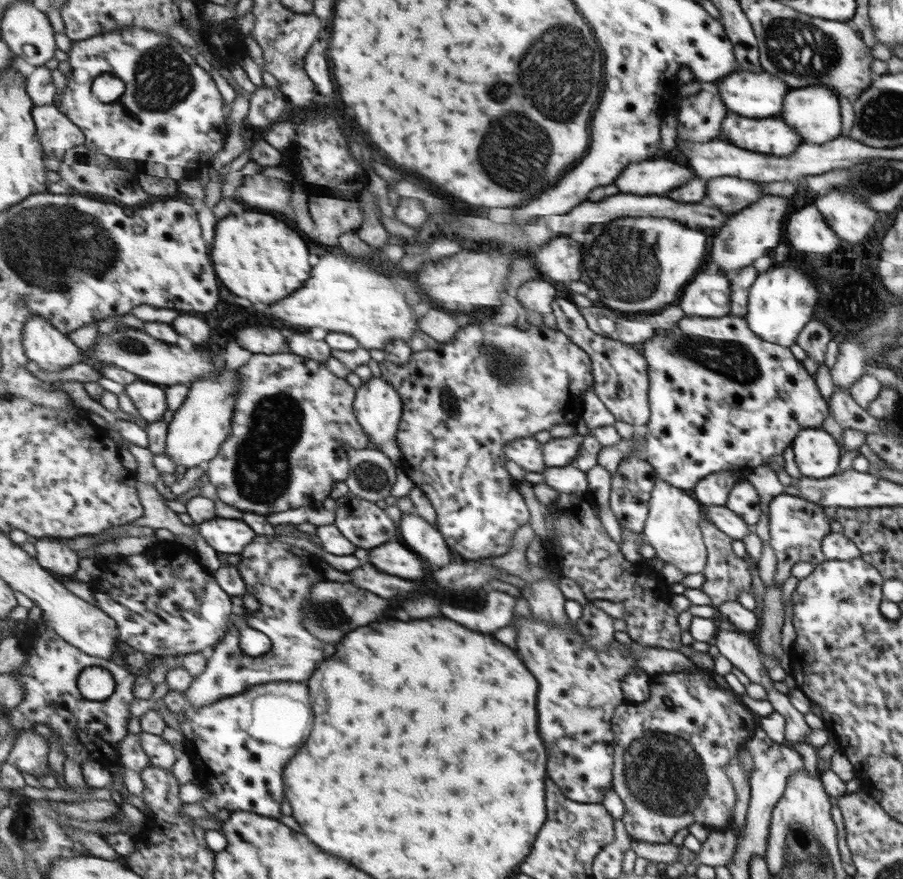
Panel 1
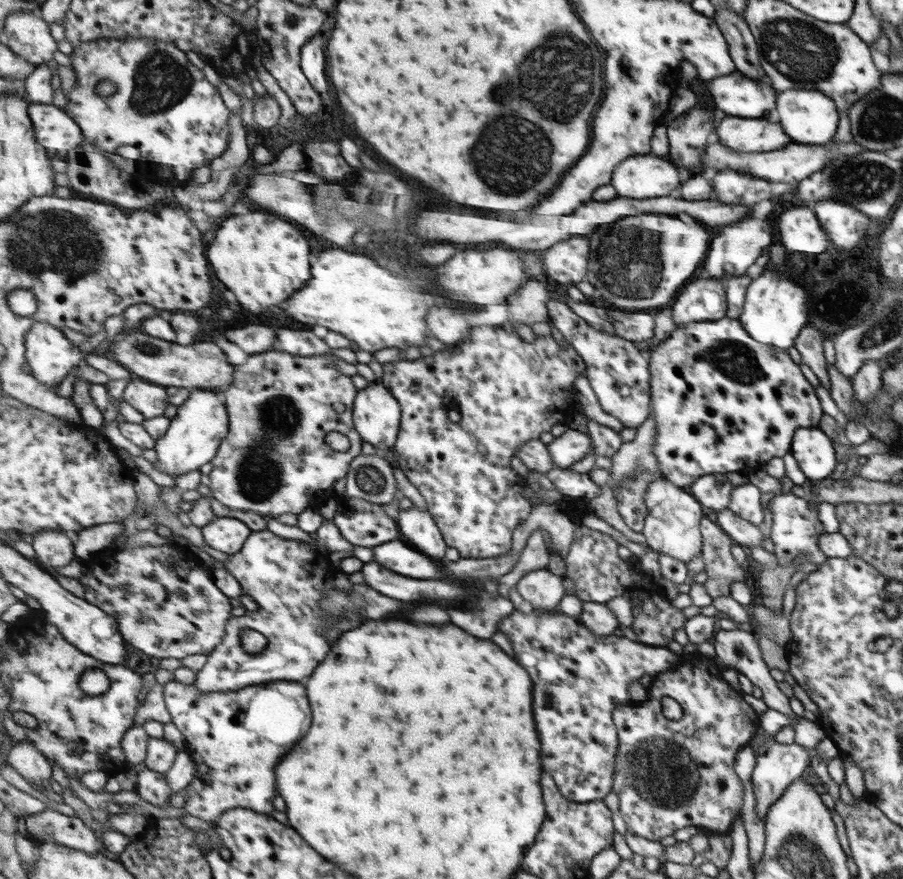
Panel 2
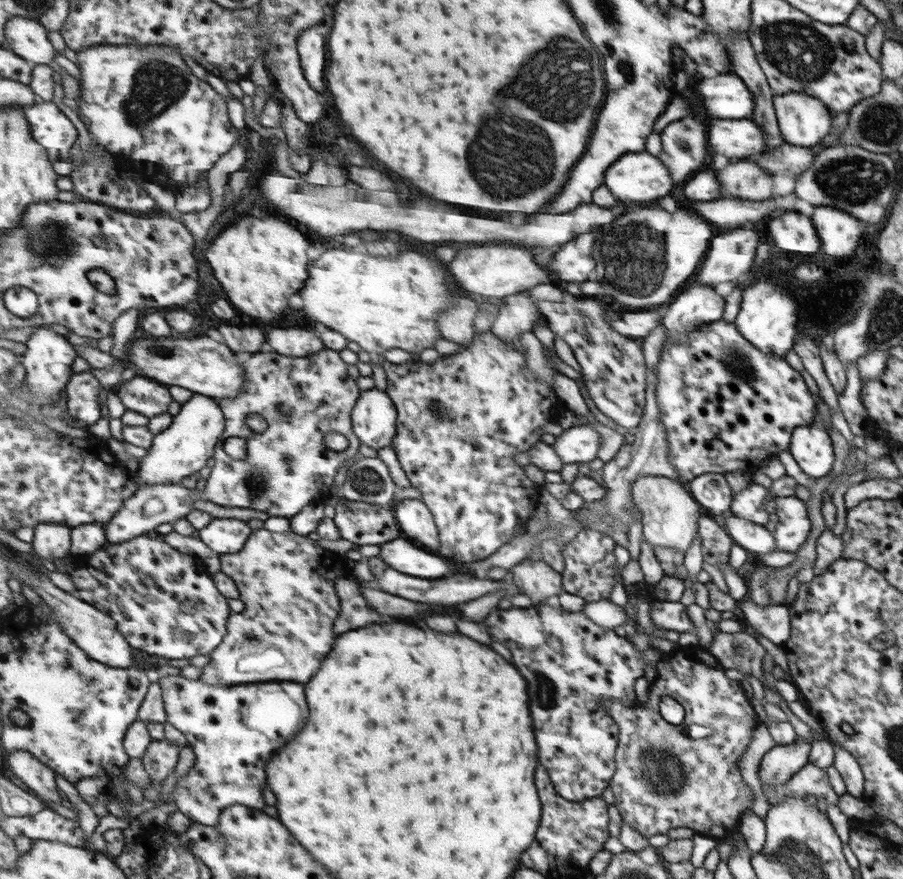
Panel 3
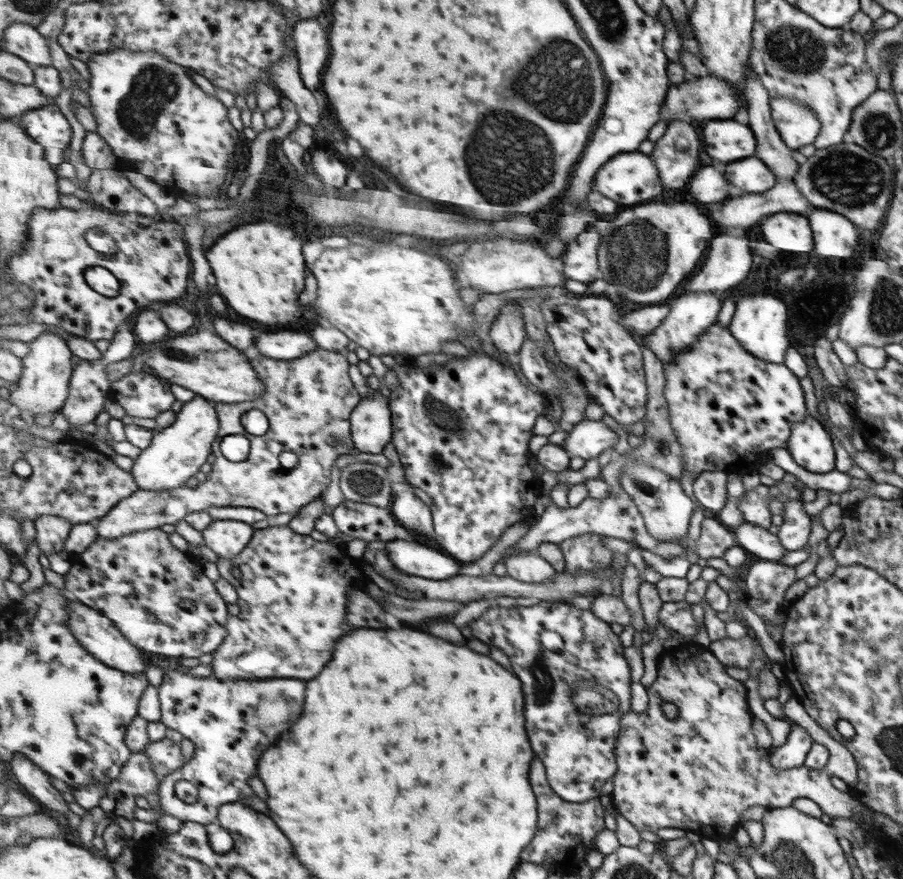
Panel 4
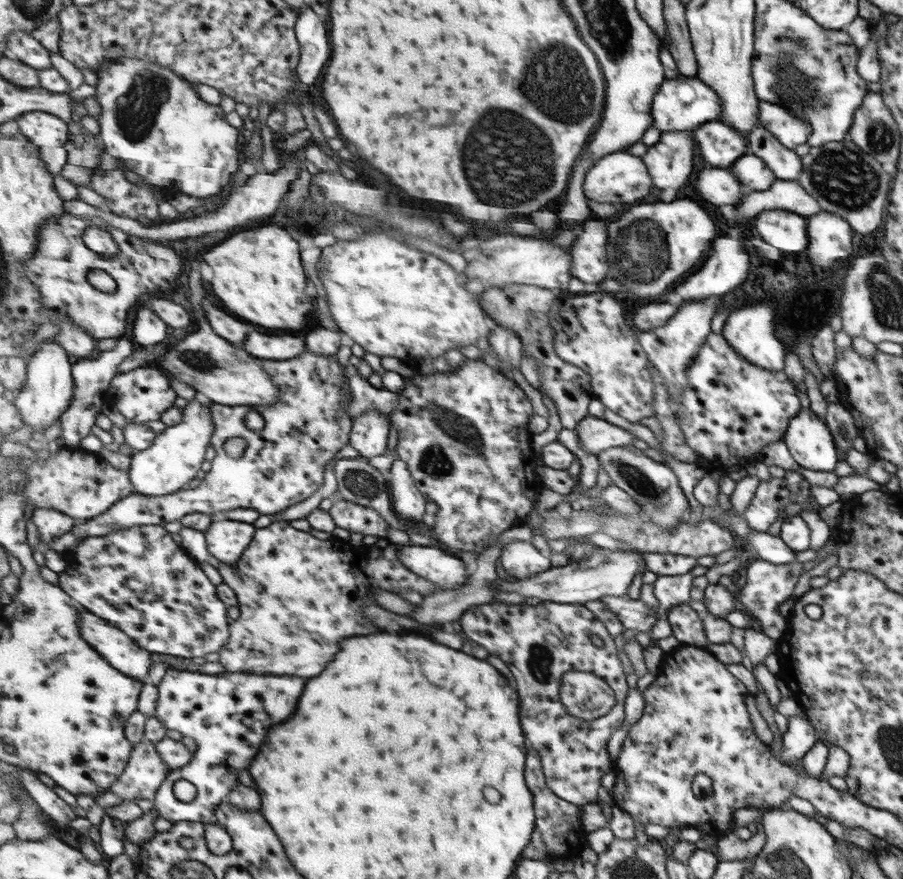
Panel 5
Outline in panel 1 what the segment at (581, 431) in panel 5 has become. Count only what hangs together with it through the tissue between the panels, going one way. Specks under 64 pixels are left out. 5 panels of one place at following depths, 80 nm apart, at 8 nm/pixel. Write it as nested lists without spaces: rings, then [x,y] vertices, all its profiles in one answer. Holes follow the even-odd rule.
[[[581,434],[570,436],[569,438],[552,437],[542,444],[543,456],[547,467],[562,467],[575,464],[579,456],[581,444],[583,444]]]

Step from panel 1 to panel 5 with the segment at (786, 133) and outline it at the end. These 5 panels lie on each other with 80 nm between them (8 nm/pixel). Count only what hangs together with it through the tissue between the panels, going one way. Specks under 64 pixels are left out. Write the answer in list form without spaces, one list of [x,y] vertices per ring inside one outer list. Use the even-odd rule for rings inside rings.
[[[715,120],[700,124],[692,132],[693,142],[711,167],[728,169],[741,155],[750,153],[750,142],[735,129]]]

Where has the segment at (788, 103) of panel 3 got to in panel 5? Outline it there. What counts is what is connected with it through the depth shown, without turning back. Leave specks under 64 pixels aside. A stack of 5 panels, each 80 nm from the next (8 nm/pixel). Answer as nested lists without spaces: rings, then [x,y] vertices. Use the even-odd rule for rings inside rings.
[[[759,102],[758,120],[766,128],[765,132],[773,140],[793,151],[796,146],[805,144],[811,135],[812,126],[799,120],[792,112],[767,102]]]

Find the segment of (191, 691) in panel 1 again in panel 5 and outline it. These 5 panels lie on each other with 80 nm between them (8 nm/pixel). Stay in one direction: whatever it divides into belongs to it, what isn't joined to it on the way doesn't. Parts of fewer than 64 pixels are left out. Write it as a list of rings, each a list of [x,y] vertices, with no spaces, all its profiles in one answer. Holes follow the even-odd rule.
[[[277,520],[266,527],[258,528],[253,542],[248,546],[248,551],[240,557],[240,560],[233,565],[221,563],[221,566],[218,568],[224,580],[223,582],[227,583],[230,588],[233,588],[233,591],[237,594],[239,600],[238,607],[241,609],[241,616],[237,618],[237,620],[231,621],[231,638],[229,638],[229,642],[218,652],[218,662],[222,665],[224,670],[229,670],[229,672],[279,674],[279,676],[281,676],[281,674],[289,674],[289,676],[301,676],[301,678],[319,676],[319,674],[323,672],[323,668],[327,668],[327,664],[329,664],[329,662],[335,658],[335,654],[341,650],[341,642],[343,642],[345,638],[349,638],[349,636],[361,636],[361,634],[371,634],[371,632],[379,632],[379,628],[373,626],[373,622],[371,622],[369,618],[365,618],[363,610],[359,610],[359,608],[361,608],[361,602],[363,602],[365,598],[373,600],[373,590],[375,590],[375,588],[381,588],[381,590],[383,590],[383,586],[385,586],[385,590],[403,590],[403,588],[407,590],[407,588],[413,588],[413,590],[421,592],[423,596],[433,594],[433,590],[435,590],[435,584],[433,584],[433,582],[429,582],[429,580],[425,580],[425,578],[413,574],[411,570],[407,570],[407,568],[399,562],[399,558],[397,558],[397,546],[385,548],[383,554],[385,554],[383,558],[375,558],[375,560],[371,558],[371,560],[369,560],[369,582],[367,582],[367,560],[365,560],[365,564],[361,564],[361,562],[355,564],[355,562],[353,562],[353,546],[351,546],[350,543],[339,542],[339,544],[335,544],[335,542],[332,541],[332,537],[326,540],[319,540],[319,538],[315,538],[315,536],[312,536],[308,532],[293,528],[289,521],[284,520]]]

